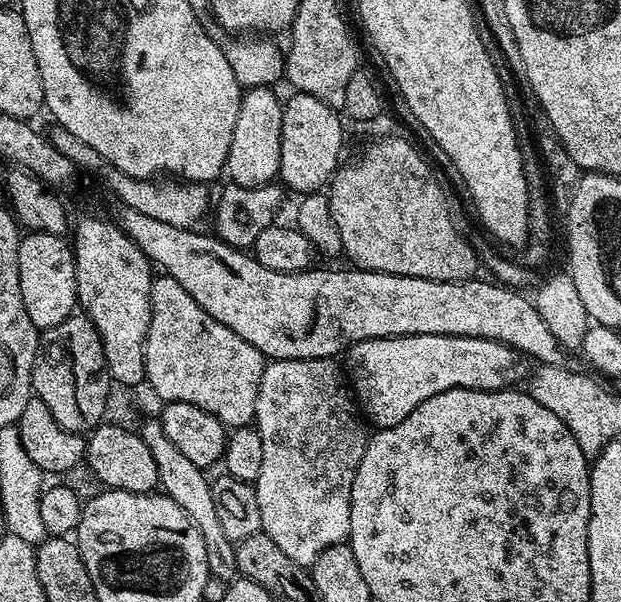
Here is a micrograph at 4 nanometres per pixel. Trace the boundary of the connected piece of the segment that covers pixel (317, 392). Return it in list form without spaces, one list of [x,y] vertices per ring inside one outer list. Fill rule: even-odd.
[[[278,359],[265,366],[258,385],[254,426],[262,437],[262,470],[254,486],[260,529],[290,561],[305,569],[311,568],[322,549],[348,538],[350,489],[370,438],[369,432],[364,432],[365,420],[342,378],[341,368],[334,364],[332,359]]]

